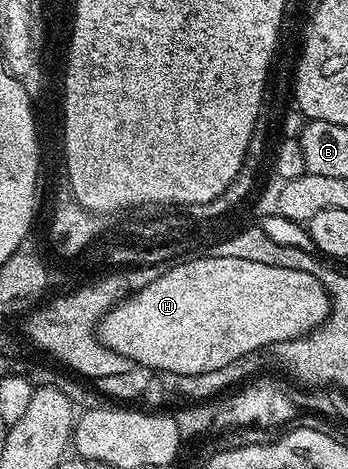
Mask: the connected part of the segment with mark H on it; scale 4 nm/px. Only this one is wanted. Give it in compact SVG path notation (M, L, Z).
M192 256L167 269L165 274L157 273L150 284L120 299L98 325L98 337L106 348L118 352L129 363L147 366L149 370L164 374L214 372L214 368L226 368L226 364L234 364L234 360L275 343L299 339L321 327L329 316L328 289L315 274L271 267L234 256Z

